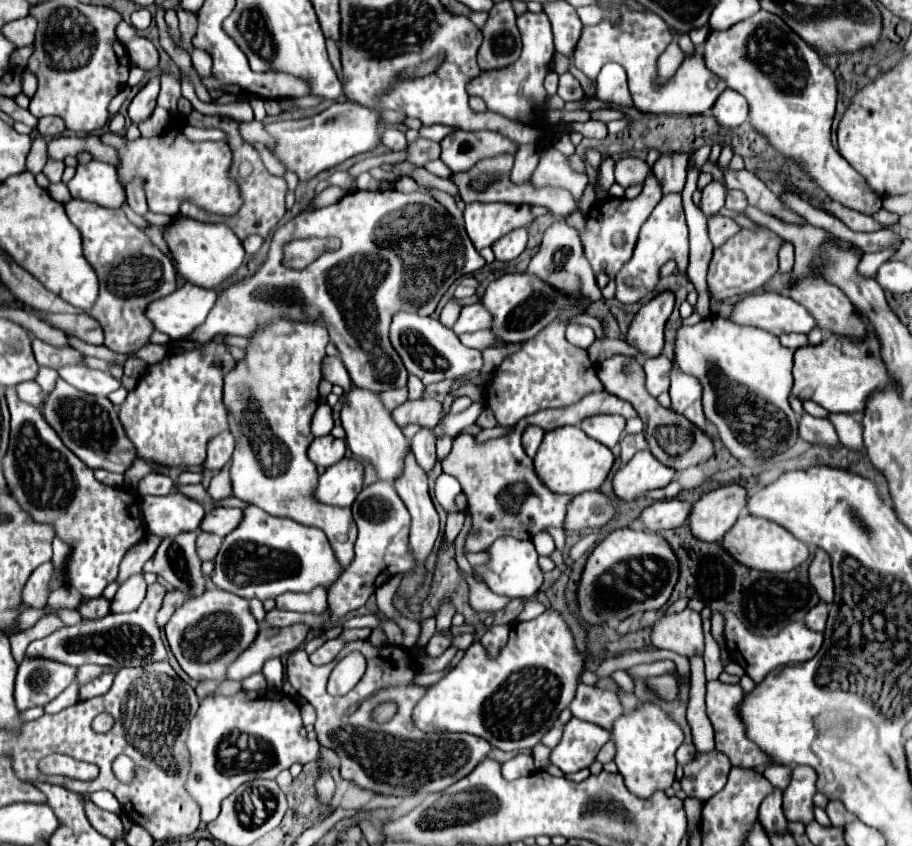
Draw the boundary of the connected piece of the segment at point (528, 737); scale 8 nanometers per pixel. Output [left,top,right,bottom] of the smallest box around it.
[413,611,583,751]

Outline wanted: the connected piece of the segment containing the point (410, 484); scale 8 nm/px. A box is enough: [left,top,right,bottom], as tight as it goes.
[393,451,439,565]

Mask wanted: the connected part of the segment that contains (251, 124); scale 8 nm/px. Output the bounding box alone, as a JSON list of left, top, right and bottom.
[239,121,273,147]

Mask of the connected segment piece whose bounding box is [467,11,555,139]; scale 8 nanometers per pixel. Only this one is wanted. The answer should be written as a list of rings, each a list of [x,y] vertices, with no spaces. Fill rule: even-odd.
[[[525,11],[523,15],[517,17],[517,27],[521,31],[521,41],[523,41],[521,57],[509,67],[479,71],[479,75],[467,83],[467,93],[481,97],[489,111],[495,111],[495,113],[499,113],[511,121],[517,121],[521,125],[537,127],[543,131],[543,137],[551,139],[553,131],[547,121],[547,111],[539,107],[539,103],[547,97],[543,83],[549,69],[551,69],[551,59],[555,53],[551,23],[543,11],[541,13]]]

